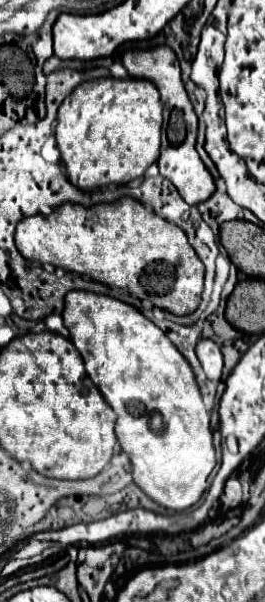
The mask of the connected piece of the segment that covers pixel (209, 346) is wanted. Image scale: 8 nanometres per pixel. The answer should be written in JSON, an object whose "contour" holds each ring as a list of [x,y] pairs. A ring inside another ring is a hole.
{"contour":[[[203,338],[197,344],[197,358],[199,358],[199,362],[201,362],[207,378],[219,382],[221,372],[223,372],[223,354],[221,354],[221,348],[213,340],[205,340]]]}

